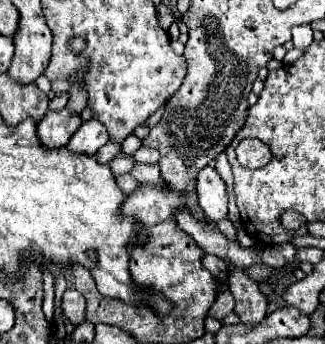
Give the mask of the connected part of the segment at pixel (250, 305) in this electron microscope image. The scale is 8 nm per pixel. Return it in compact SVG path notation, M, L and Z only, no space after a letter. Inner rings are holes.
M230 267L228 287L230 287L230 291L232 291L234 299L236 299L234 313L240 317L240 321L248 323L248 325L262 323L264 317L266 317L268 301L260 293L258 283L252 281L242 269Z

